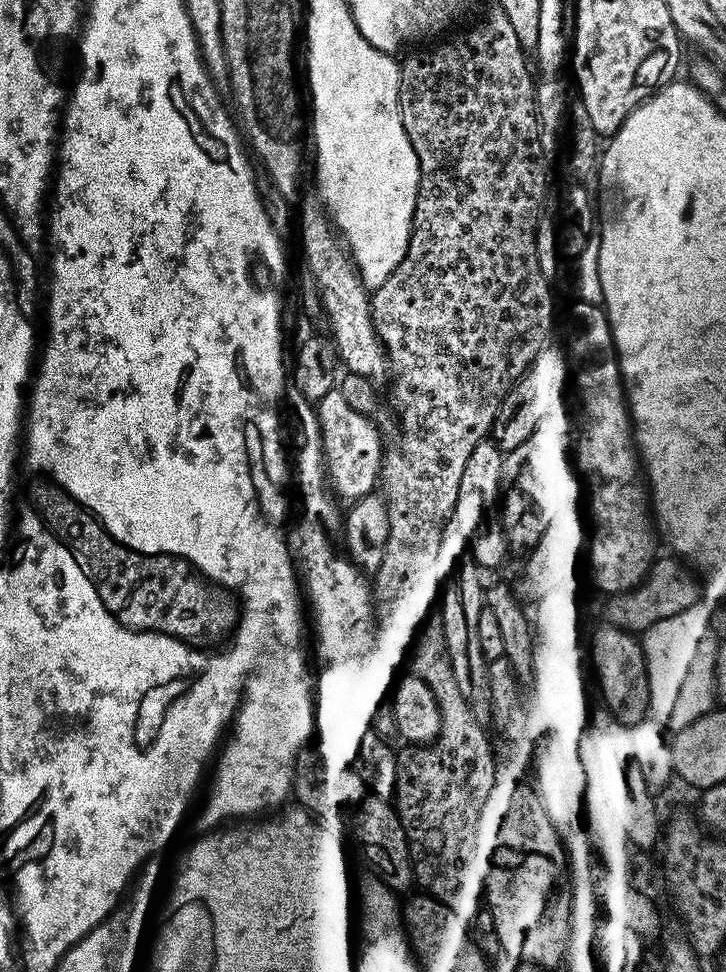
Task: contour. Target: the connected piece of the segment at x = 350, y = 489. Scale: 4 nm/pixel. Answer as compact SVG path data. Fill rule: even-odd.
M334 390L330 394L326 394L326 398L322 398L322 402L315 405L314 424L315 420L316 432L320 438L320 440L318 439L320 472L324 478L325 484L328 486L329 490L332 491L332 500L340 510L339 515L345 518L353 513L353 509L356 509L357 505L359 505L374 488L372 483L374 448L370 443L370 431L358 410L354 410L354 406L350 406L350 402L344 397L343 391L340 390Z

